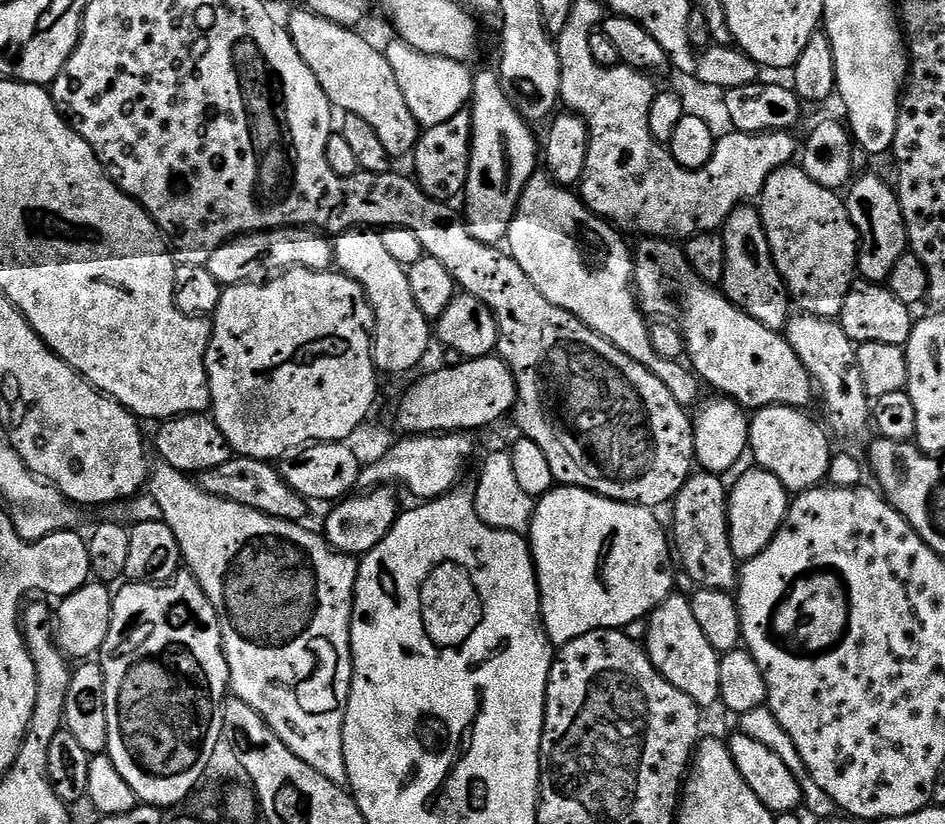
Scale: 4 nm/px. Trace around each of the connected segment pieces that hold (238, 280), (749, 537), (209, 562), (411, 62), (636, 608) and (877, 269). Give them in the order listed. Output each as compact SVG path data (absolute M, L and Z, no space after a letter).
M274 228L271 232L254 232L251 236L238 236L235 240L227 240L222 247L214 250L206 267L214 278L218 278L221 286L234 284L251 284L263 282L277 274L283 274L290 268L309 268L315 272L326 272L334 264L334 244L327 235L307 228Z
M752 466L731 485L728 494L728 525L730 526L730 546L734 550L737 561L753 560L762 550L770 546L770 542L778 534L788 517L790 493L788 489L774 478L765 468Z
M157 459L151 465L150 475L146 481L146 492L152 496L140 494L127 503L129 505L126 508L126 516L131 521L129 523L133 525L163 520L170 526L170 530L174 530L174 538L178 538L180 555L187 571L196 579L198 586L202 586L206 598L210 598L210 602L220 619L231 695L246 702L246 706L254 706L254 710L258 710L258 714L262 714L262 718L268 723L270 730L274 730L274 734L278 734L278 738L282 738L282 742L286 742L286 746L290 746L290 750L294 750L294 754L298 754L298 758L302 758L302 762L306 762L306 766L314 766L314 770L318 770L318 774L330 778L330 782L341 786L347 785L348 771L342 750L342 726L346 718L348 695L352 689L352 598L356 590L357 557L337 552L336 549L328 545L327 540L319 531L311 532L310 529L303 528L305 526L303 523L279 520L273 516L262 514L258 510L250 510L238 502L230 502L226 498L218 498L214 494L208 494L206 490L200 488L199 483L191 475L179 472L174 466L170 466L162 459Z
M393 39L389 48L383 49L384 57L390 62L390 70L394 70L394 78L398 78L398 87L402 90L402 98L406 98L406 106L410 106L410 114L420 123L421 129L433 128L454 114L465 111L472 99L472 81L474 72L467 63L441 56L422 54L414 50L403 40Z
M567 486L553 487L535 501L530 547L536 563L536 585L540 587L540 618L553 645L569 644L574 638L599 628L627 629L627 624L651 616L667 596L673 595L674 556L670 551L670 536L656 515L653 509L643 508L641 504L624 504L597 492Z
M871 174L857 175L851 181L847 189L846 203L848 213L852 219L852 225L856 228L858 237L858 272L863 279L871 284L884 284L887 281L890 270L898 263L898 258L902 258L904 253L909 251L908 231L904 229L904 211L900 208L900 198L895 187L892 188L880 176L870 176Z

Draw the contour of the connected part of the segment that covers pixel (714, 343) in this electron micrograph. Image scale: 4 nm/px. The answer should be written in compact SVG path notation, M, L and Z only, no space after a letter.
M644 238L639 241L641 244L634 248L634 291L636 299L640 306L640 311L645 317L655 318L660 322L668 322L674 325L684 337L684 350L686 353L687 363L693 372L700 377L705 385L708 384L712 388L717 388L721 397L735 401L745 410L755 410L757 408L769 408L770 406L786 406L787 408L807 409L808 403L811 402L812 396L814 400L814 385L811 374L806 370L806 366L802 366L802 362L798 358L798 354L794 354L794 350L790 346L788 339L783 336L777 329L762 326L762 322L755 320L748 312L736 307L723 291L717 290L713 285L707 284L702 278L698 278L698 274L694 274L694 266L690 266L690 262L686 258L683 247L679 243L671 240L661 240L659 238Z

